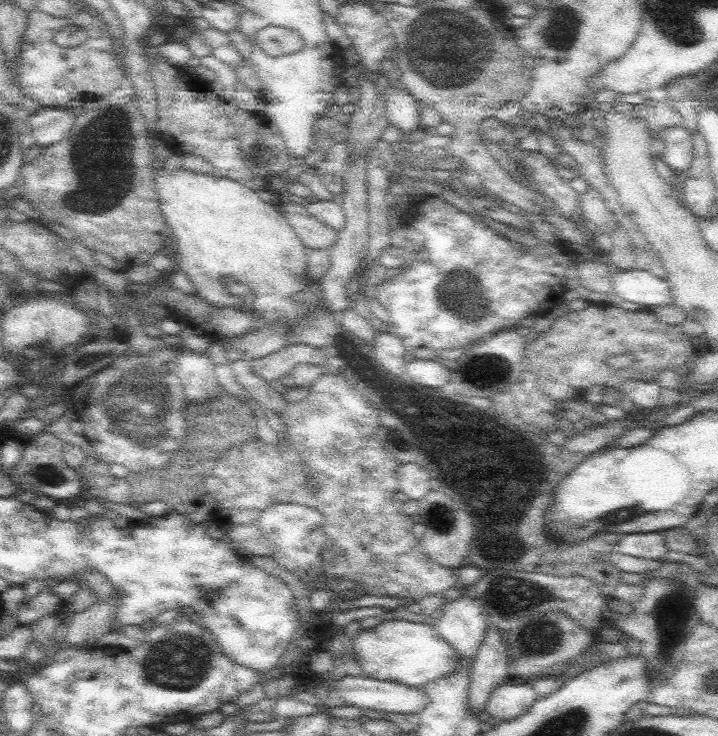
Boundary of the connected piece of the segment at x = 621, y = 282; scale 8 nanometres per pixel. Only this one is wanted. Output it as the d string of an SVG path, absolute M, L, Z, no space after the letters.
M638 269L618 271L611 275L610 282L615 298L639 304L642 308L674 305L668 282L665 279L660 280L652 272Z

